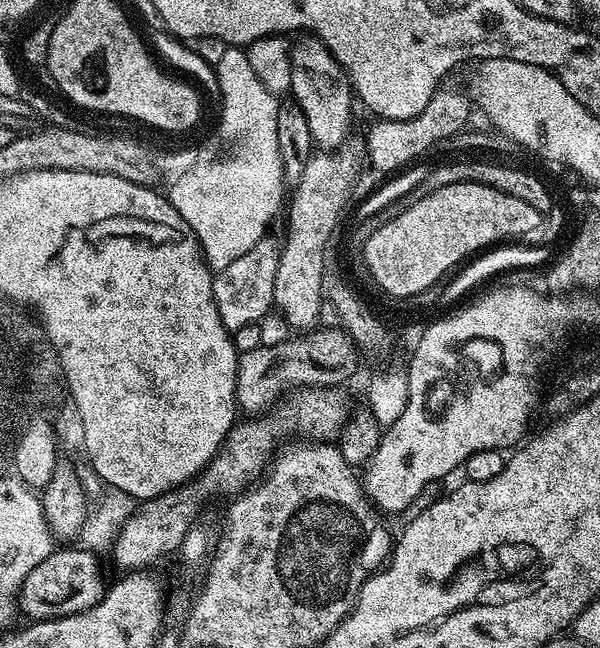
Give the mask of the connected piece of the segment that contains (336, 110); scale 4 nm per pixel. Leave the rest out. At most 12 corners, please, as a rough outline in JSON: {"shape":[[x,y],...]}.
{"shape":[[314,36],[290,50],[295,105],[313,141],[349,135],[347,73]]}

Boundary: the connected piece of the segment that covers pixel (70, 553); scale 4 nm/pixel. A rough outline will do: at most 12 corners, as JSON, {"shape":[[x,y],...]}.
{"shape":[[57,547],[20,588],[33,621],[104,597],[95,551]]}

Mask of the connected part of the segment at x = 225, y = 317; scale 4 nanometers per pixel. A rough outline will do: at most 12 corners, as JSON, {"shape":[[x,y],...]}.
{"shape":[[259,240],[212,283],[229,331],[275,305],[279,245]]}

